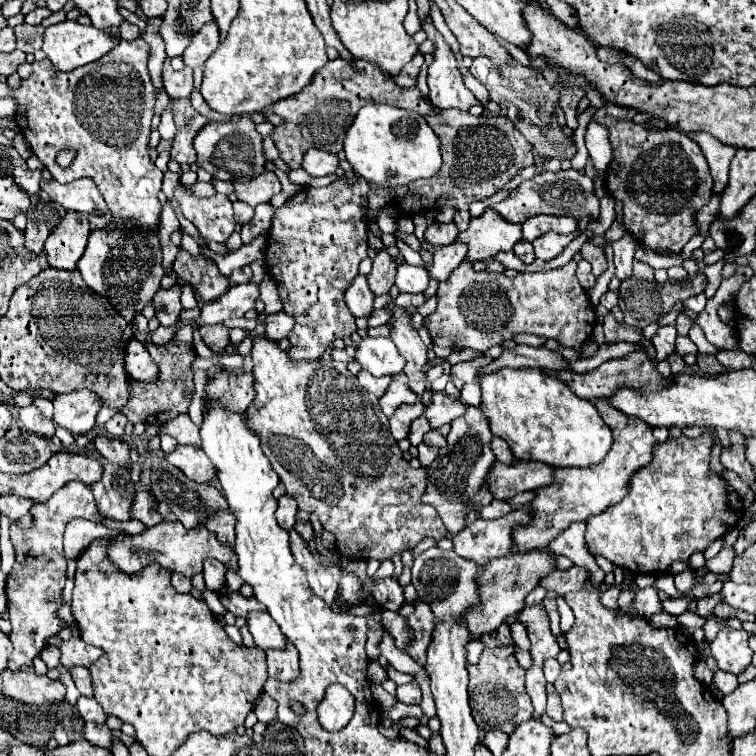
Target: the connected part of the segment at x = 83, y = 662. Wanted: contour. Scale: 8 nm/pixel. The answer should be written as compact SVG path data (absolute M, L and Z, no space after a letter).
M73 636L71 640L61 644L61 664L65 668L73 668L73 666L89 666L95 660L99 660L99 656L103 656L103 650L97 646L89 646L81 640L81 636Z

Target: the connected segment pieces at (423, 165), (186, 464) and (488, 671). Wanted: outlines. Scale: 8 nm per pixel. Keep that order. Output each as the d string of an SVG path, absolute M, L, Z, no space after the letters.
M365 104L357 112L351 128L345 134L343 150L345 150L347 160L351 162L353 170L361 178L371 180L379 186L403 186L403 184L415 182L419 178L433 178L441 168L441 144L439 144L437 134L425 122L425 118L419 116L417 112L407 112L401 108L393 108L389 104Z
M177 446L175 452L167 454L167 460L193 482L203 484L215 478L215 466L199 446Z
M511 646L485 648L477 664L469 664L469 702L473 718L483 732L499 728L505 734L511 734L519 724L527 722L533 716L531 698L525 692L525 668L521 668L513 656Z

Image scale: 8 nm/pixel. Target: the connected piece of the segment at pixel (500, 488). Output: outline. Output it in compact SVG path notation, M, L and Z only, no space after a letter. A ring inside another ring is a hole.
M517 460L511 466L501 462L493 464L487 482L497 500L507 500L523 490L551 484L551 476L553 468L549 464L539 464L533 460L531 462Z

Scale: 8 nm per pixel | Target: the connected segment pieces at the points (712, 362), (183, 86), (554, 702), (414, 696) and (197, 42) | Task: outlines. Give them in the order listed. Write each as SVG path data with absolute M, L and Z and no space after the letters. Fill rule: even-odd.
M697 354L697 364L705 374L717 374L717 372L723 370L723 366L713 356L709 358L709 356L703 356L703 354Z
M167 60L163 64L163 86L173 100L175 98L189 98L191 90L193 90L193 70L185 66L183 70L175 72Z
M547 684L547 714L549 714L549 718L553 718L555 722L561 722L561 720L563 720L561 700L559 700L559 694L555 692L553 684Z
M417 682L397 686L397 700L403 704L421 704L421 688Z
M211 20L211 24L203 24L203 28L195 32L191 44L183 52L183 62L195 68L197 64L203 64L217 50L217 46L219 46L219 28L215 20Z

